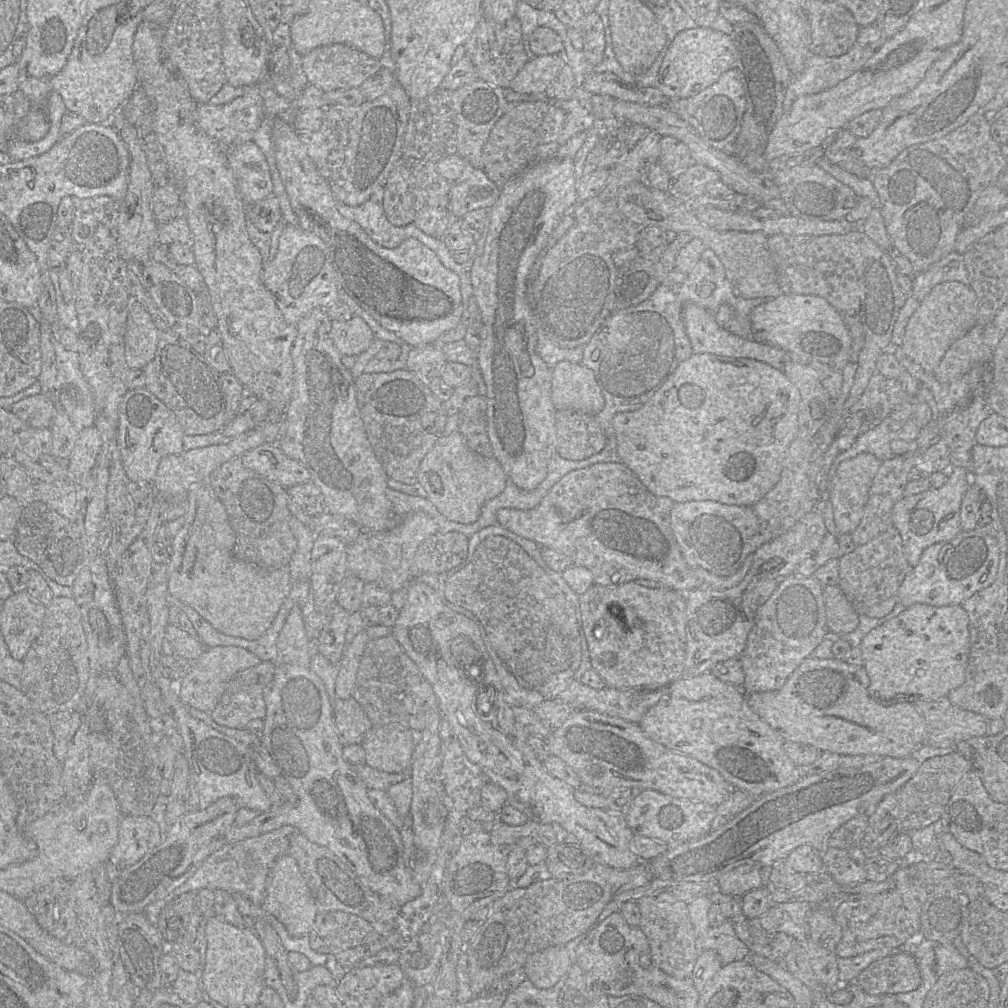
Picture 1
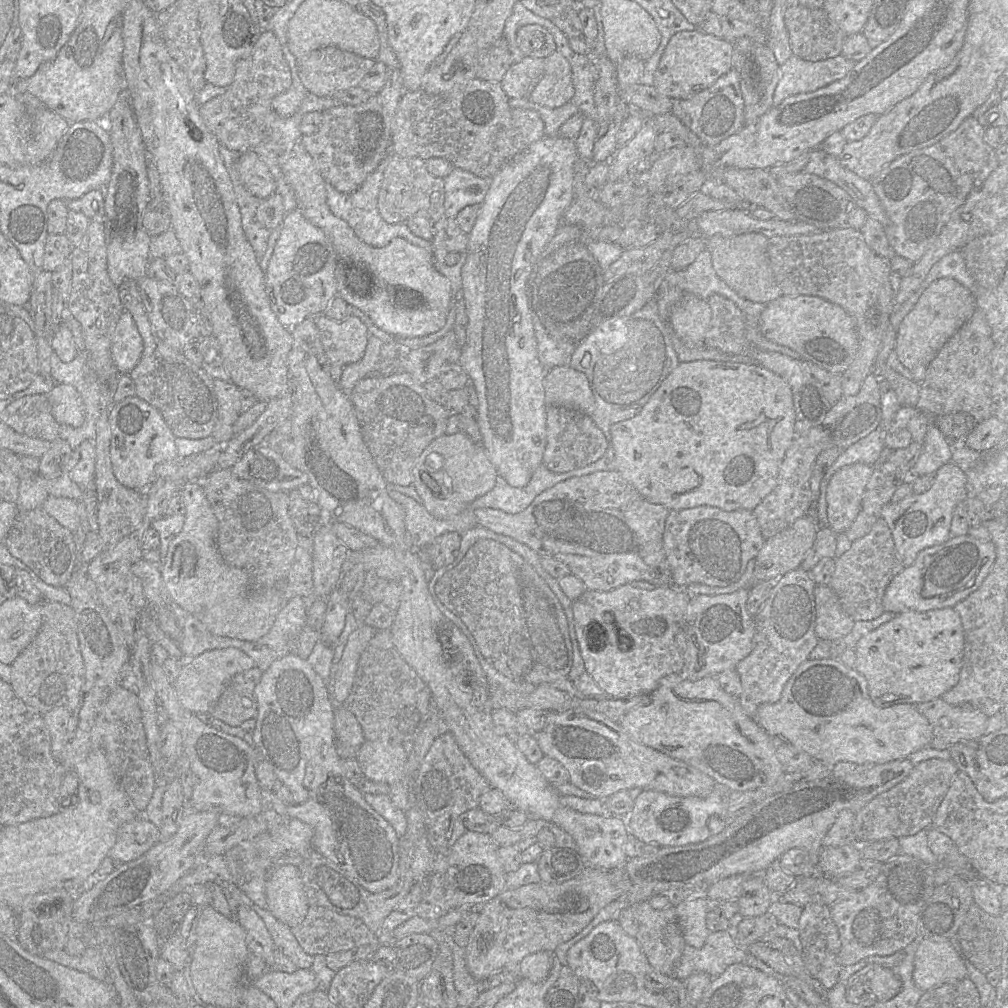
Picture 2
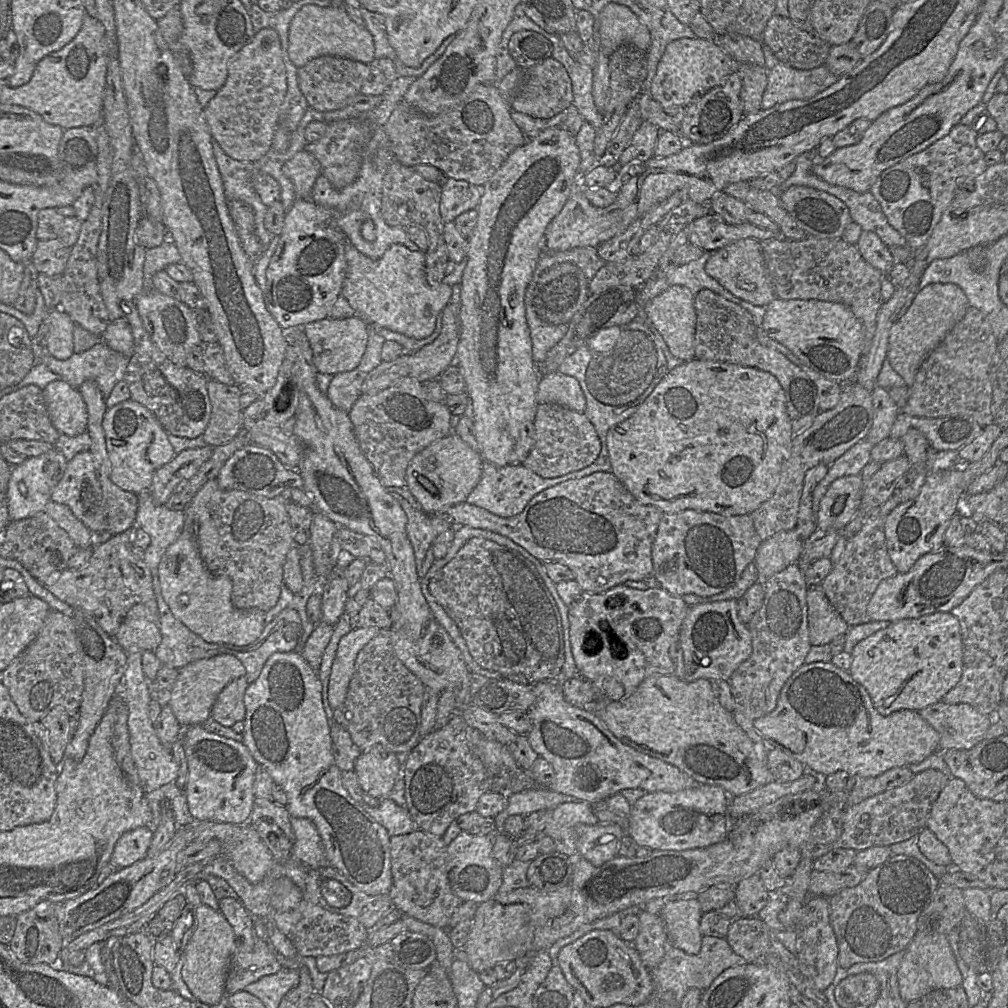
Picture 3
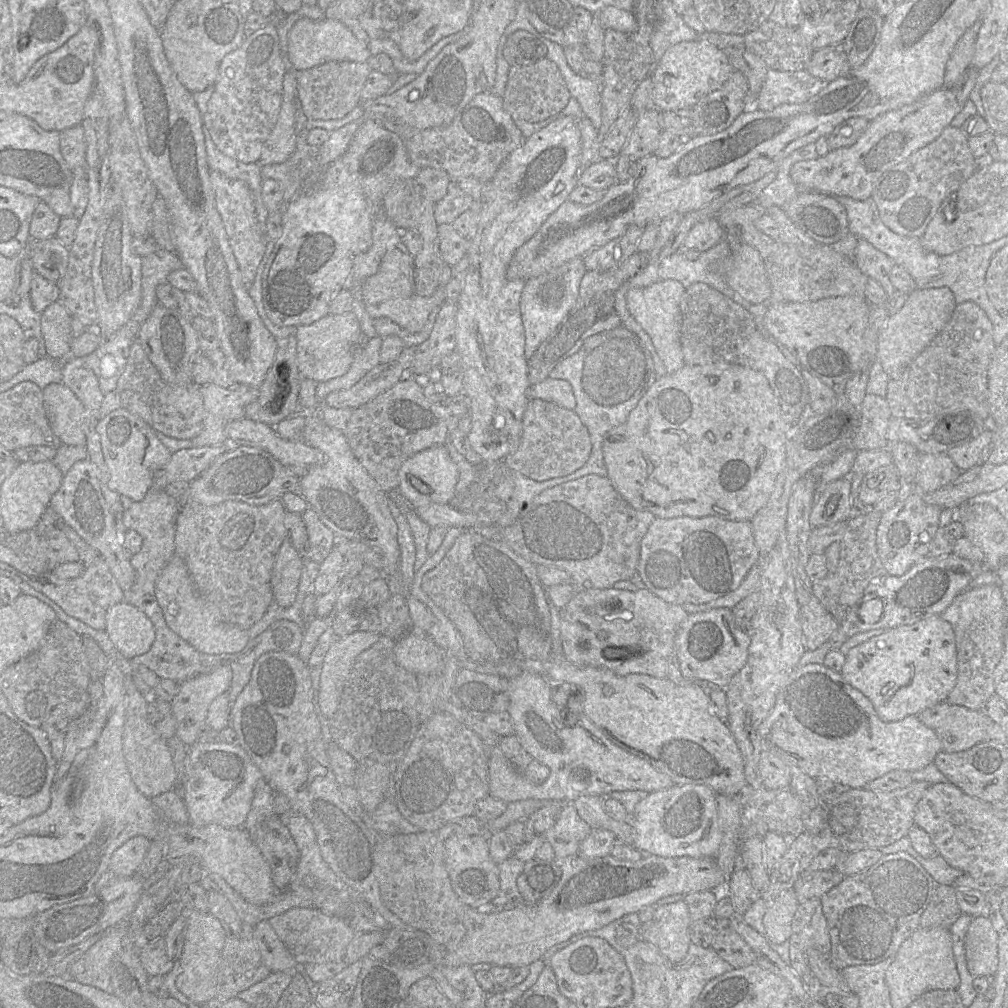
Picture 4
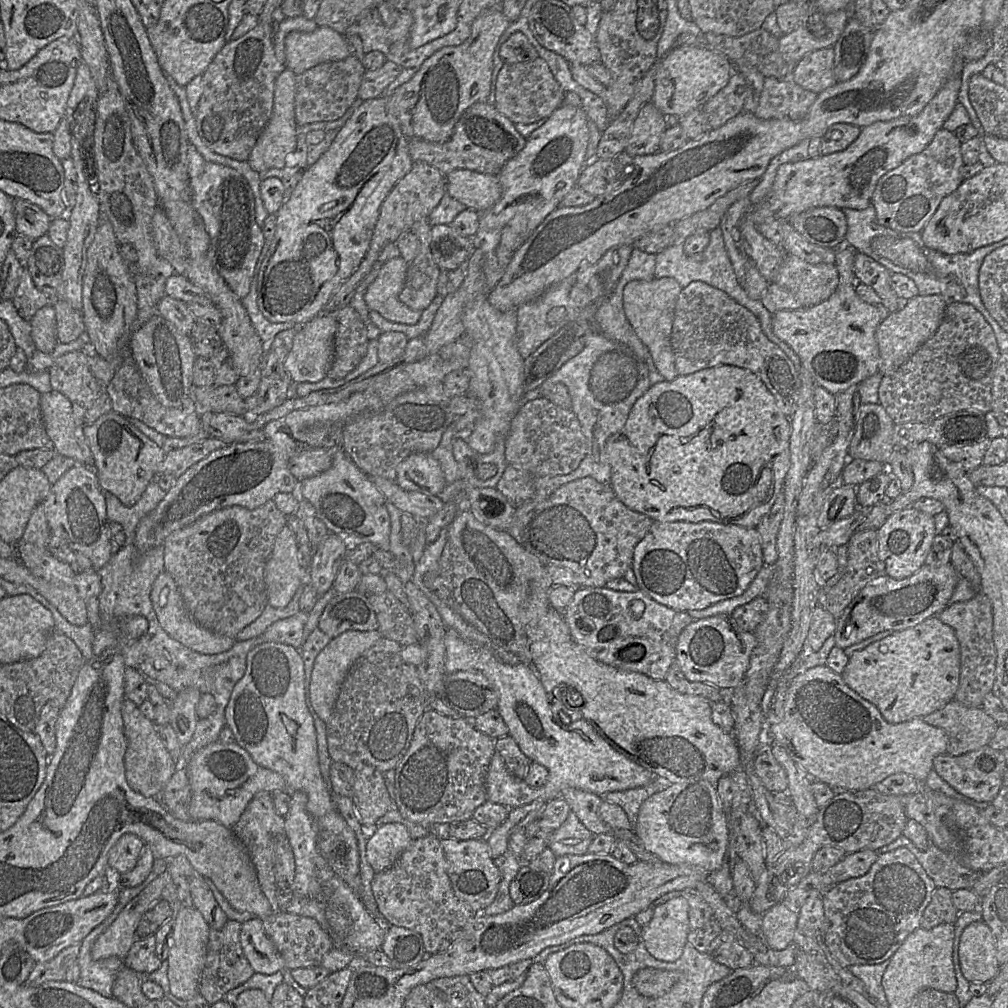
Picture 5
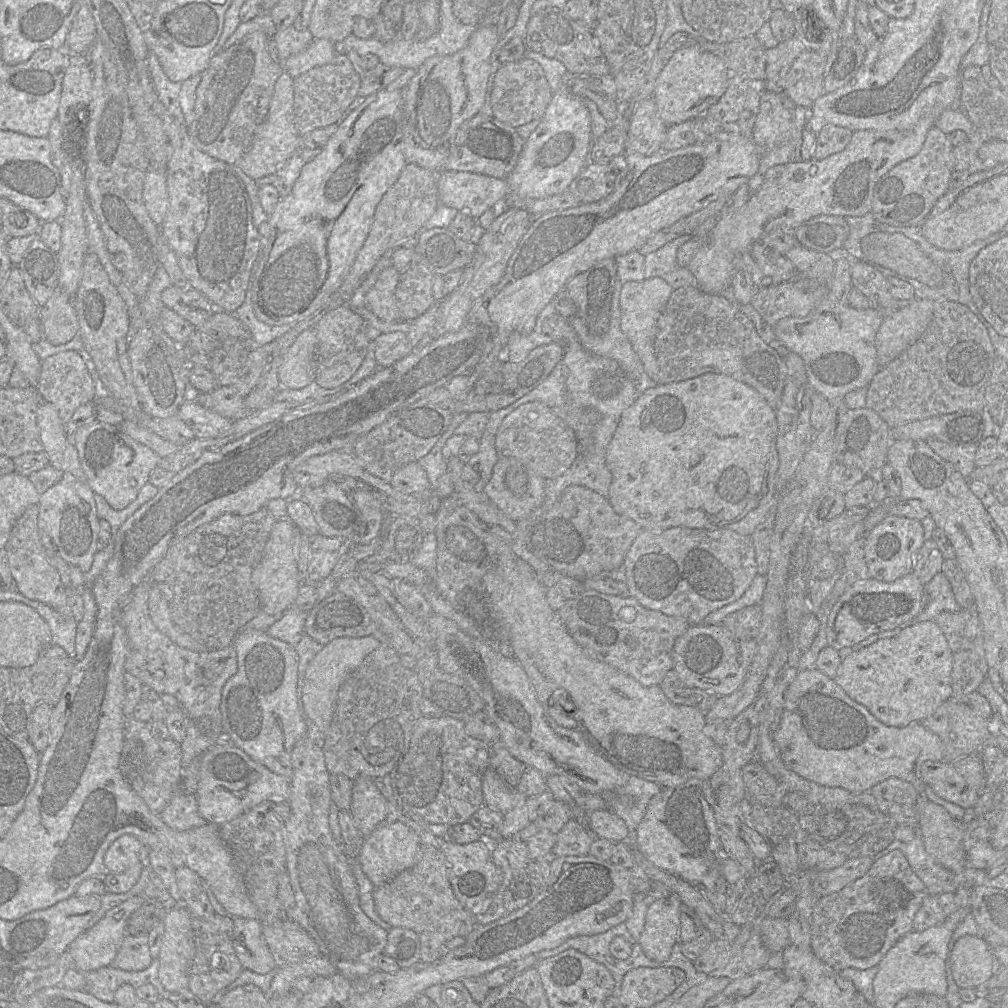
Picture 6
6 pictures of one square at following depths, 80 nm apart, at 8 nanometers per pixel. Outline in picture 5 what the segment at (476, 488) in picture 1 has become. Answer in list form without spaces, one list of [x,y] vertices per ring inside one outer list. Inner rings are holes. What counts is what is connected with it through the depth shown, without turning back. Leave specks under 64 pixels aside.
[[[414,453],[397,467],[395,482],[405,491],[438,496],[447,485],[440,463],[431,453]]]

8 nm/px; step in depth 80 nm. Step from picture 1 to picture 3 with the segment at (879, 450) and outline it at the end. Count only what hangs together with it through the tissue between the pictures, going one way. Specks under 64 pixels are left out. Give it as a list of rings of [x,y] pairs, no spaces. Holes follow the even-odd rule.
[[[864,439],[849,448],[838,457],[828,468],[827,474],[817,484],[813,492],[812,510],[819,509],[819,501],[824,496],[830,484],[837,478],[861,474],[864,466],[871,461],[871,450],[874,445]]]

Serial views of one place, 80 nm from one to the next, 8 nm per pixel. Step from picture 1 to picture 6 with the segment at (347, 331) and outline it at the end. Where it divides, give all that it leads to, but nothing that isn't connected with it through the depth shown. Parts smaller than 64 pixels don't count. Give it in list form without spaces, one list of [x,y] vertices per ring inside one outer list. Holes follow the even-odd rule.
[[[314,327],[304,330],[283,355],[278,370],[282,387],[299,389],[314,381],[317,337]]]

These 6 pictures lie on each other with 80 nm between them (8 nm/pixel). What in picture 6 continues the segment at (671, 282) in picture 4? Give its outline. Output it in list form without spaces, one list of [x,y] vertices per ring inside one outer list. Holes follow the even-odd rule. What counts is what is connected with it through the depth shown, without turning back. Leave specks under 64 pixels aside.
[[[659,277],[626,282],[620,292],[621,330],[638,355],[644,371],[656,383],[658,383],[659,365],[654,353],[654,339],[658,319],[672,292],[673,288]]]

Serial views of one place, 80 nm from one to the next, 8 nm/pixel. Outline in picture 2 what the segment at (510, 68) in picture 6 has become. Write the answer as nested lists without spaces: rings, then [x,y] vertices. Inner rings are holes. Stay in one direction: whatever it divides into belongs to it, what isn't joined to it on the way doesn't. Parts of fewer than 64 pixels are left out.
[[[560,53],[544,60],[544,72],[532,88],[528,100],[548,108],[563,106],[574,96],[571,67]]]

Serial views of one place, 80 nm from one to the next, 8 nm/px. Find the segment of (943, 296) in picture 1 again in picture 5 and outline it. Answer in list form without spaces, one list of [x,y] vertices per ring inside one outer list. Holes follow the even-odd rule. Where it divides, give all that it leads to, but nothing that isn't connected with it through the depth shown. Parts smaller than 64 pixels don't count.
[[[916,295],[908,299],[902,309],[888,313],[875,334],[879,348],[879,373],[883,376],[892,374],[904,364],[935,333],[942,321],[946,306],[947,303],[940,295]]]

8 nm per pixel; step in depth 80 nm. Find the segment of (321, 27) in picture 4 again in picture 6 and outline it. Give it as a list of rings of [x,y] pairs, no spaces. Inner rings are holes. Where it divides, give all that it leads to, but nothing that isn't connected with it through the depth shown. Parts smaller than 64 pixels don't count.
[[[313,39],[306,50],[285,61],[284,71],[294,79],[315,67],[330,63],[336,56],[335,43],[327,39]]]

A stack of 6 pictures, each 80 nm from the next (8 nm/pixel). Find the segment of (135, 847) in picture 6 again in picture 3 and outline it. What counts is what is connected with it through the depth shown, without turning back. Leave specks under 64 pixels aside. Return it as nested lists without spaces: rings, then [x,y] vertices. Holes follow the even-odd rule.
[[[148,826],[123,833],[114,847],[110,862],[118,868],[125,868],[143,859],[147,855],[153,835],[154,831]]]

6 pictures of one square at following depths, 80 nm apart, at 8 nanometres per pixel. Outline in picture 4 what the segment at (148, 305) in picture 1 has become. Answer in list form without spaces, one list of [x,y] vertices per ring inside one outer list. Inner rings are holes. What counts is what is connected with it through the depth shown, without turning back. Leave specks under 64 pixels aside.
[[[137,339],[131,345],[115,391],[120,396],[121,407],[143,419],[156,432],[176,439],[192,439],[204,427],[204,403],[199,386],[193,382],[186,385],[165,382]]]

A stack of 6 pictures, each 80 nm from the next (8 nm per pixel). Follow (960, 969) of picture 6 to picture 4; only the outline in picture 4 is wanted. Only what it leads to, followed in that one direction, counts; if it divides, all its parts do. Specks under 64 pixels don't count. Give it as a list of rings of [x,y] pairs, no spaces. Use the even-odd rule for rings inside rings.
[[[987,916],[973,918],[965,936],[968,971],[976,977],[992,978],[998,967],[998,935]]]

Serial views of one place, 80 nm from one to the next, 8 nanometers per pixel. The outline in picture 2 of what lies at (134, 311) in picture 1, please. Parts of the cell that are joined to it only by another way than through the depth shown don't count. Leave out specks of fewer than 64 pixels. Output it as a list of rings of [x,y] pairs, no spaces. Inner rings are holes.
[[[124,311],[112,336],[111,351],[120,372],[129,373],[139,362],[143,352],[143,340],[138,328],[127,311]]]

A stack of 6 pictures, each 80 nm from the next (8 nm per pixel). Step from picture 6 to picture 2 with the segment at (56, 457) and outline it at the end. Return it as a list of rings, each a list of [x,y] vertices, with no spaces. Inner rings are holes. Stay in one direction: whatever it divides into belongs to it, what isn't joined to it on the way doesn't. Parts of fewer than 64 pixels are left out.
[[[55,383],[47,394],[51,413],[59,425],[79,427],[84,421],[80,393],[72,385]]]

